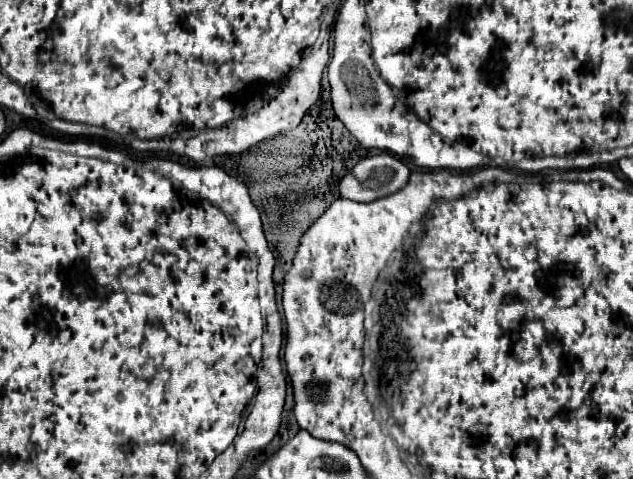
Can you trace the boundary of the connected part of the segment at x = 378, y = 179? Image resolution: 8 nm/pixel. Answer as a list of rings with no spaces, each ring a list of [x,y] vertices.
[[[380,153],[362,159],[342,181],[340,195],[352,201],[370,203],[402,189],[410,179],[410,169],[394,155]]]

